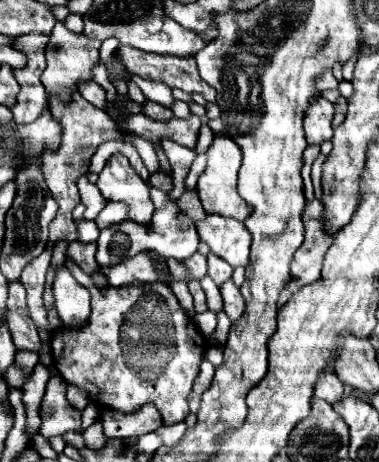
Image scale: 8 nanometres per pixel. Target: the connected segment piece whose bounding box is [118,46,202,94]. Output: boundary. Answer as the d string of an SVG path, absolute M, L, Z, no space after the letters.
M122 46L118 52L118 58L128 68L130 74L136 74L146 80L164 82L170 88L180 88L190 94L202 94L198 92L202 82L196 68L196 60L192 56L190 58L156 56L156 54Z

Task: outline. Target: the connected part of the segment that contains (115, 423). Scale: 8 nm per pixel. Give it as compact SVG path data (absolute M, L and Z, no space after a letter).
M146 404L140 412L134 414L120 414L110 408L102 410L102 428L104 428L104 436L108 438L142 436L156 430L158 426L162 426L160 414L150 404Z

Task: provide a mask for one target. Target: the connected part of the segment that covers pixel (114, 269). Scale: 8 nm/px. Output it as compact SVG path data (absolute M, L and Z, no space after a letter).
M136 254L132 260L122 260L120 264L114 264L114 266L108 266L101 268L102 272L112 272L108 275L109 283L111 286L128 286L132 282L156 282L158 276L156 276L156 270L154 270L154 264L148 260L148 256L142 256L142 254Z

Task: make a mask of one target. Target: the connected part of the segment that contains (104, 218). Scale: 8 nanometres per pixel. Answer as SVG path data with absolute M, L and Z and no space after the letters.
M108 202L106 208L98 214L96 224L98 228L106 228L108 224L120 224L128 218L128 208L122 202Z

